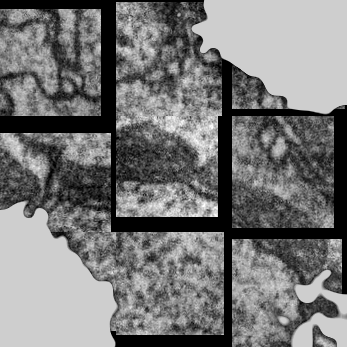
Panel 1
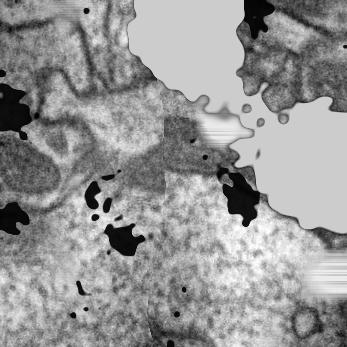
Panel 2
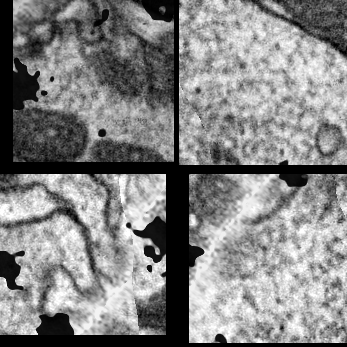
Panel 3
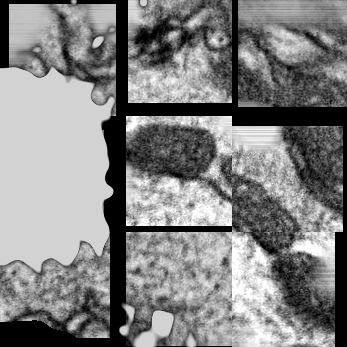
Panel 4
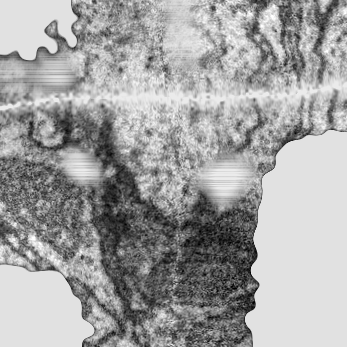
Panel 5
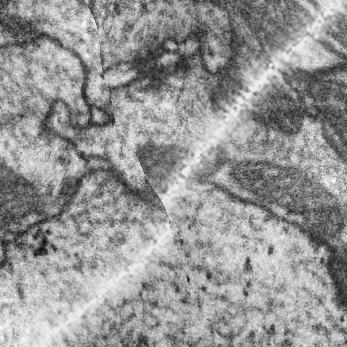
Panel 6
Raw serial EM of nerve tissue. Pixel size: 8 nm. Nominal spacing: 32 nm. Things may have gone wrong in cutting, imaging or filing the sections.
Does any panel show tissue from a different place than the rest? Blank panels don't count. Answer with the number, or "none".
5

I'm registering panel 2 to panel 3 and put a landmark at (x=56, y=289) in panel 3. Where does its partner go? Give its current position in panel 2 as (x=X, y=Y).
(x=55, y=94)

